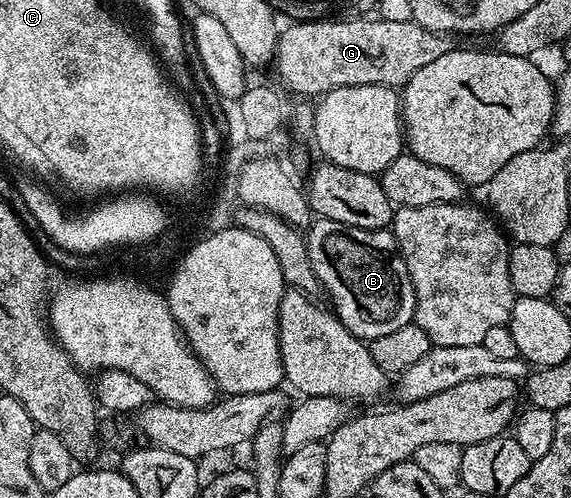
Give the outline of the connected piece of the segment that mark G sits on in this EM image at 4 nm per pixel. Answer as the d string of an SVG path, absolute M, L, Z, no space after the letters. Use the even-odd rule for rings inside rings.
M356 17L353 21L324 21L325 19L315 19L313 21L297 21L289 24L289 29L285 28L280 34L278 43L276 44L276 55L274 58L274 70L280 76L279 84L285 90L289 89L292 93L301 93L300 97L304 99L316 99L321 95L334 91L338 87L358 87L359 85L391 85L393 87L402 87L414 75L414 71L418 71L421 67L426 67L426 63L434 63L434 59L446 55L454 47L454 41L451 36L435 33L434 31L426 31L426 27L422 27L418 22L411 20L408 22L390 22L383 19L375 19L376 21L363 21L362 18Z

